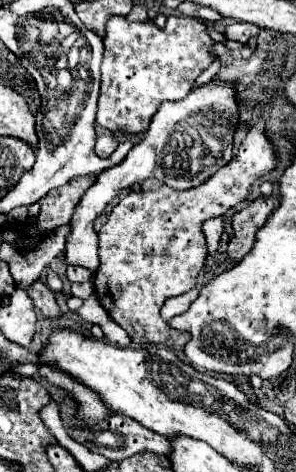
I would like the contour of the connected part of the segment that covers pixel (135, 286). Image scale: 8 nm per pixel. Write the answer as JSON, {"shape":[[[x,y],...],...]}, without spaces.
{"shape":[[[259,117],[231,163],[221,167],[203,185],[177,191],[157,179],[147,179],[141,183],[139,193],[129,191],[113,207],[99,231],[101,267],[95,271],[93,285],[109,317],[129,333],[135,345],[163,345],[181,351],[189,341],[187,333],[175,331],[163,321],[159,313],[161,305],[165,299],[183,295],[195,287],[207,257],[207,241],[201,231],[203,221],[233,209],[251,195],[257,179],[275,171],[277,153],[265,131],[265,119]]]}

